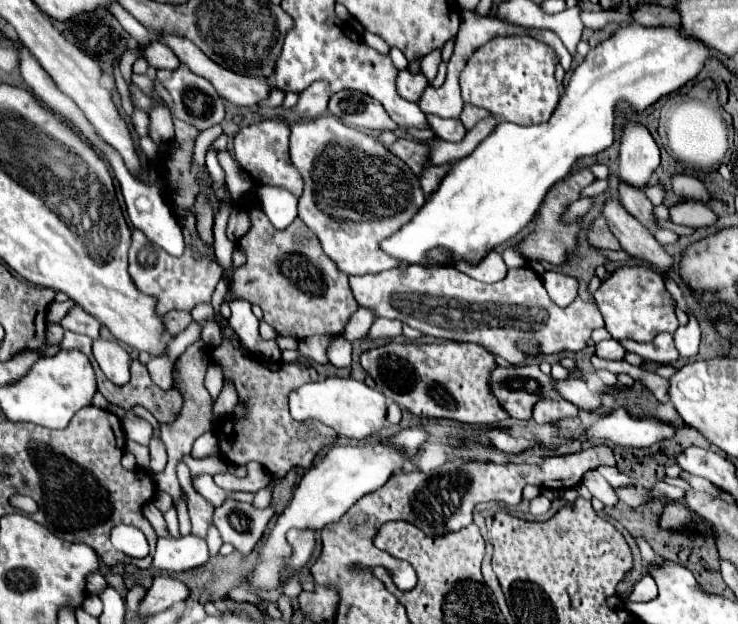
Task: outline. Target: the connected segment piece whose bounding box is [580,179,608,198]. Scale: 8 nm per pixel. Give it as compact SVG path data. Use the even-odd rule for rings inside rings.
M596 179L591 185L587 186L586 188L582 189L580 197L592 197L594 195L597 195L601 192L604 192L607 189L608 186L608 180L598 180Z

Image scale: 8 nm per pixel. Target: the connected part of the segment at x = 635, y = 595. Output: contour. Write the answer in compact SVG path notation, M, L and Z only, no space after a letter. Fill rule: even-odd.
M645 574L643 580L639 584L635 584L635 588L633 588L633 592L629 594L627 600L647 602L647 600L653 600L655 596L657 596L657 584L655 584L655 580L649 574Z

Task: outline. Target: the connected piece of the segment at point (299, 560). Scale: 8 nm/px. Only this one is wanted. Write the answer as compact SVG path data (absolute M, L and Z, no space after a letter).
M289 530L287 534L289 544L293 546L293 556L287 560L289 568L303 568L311 556L313 544L315 544L315 532L299 532L299 530Z

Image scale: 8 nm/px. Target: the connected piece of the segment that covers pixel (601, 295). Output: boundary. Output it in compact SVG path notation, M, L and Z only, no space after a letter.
M649 264L619 266L603 282L597 276L593 276L589 292L595 292L593 296L595 296L595 302L601 310L601 314L603 314L605 328L615 340L631 338L635 342L649 342L659 332L673 334L679 328L679 320L675 314L677 302L665 290L661 274L657 270L653 270Z

